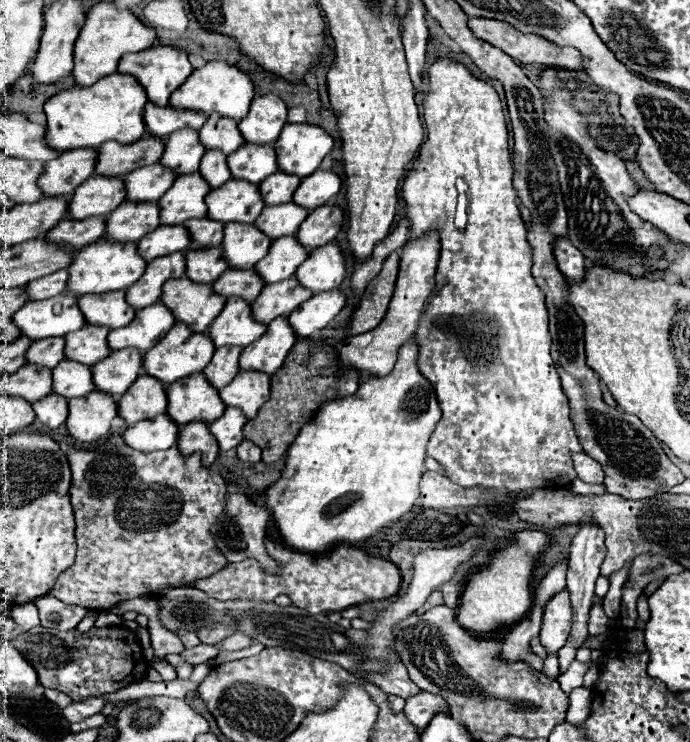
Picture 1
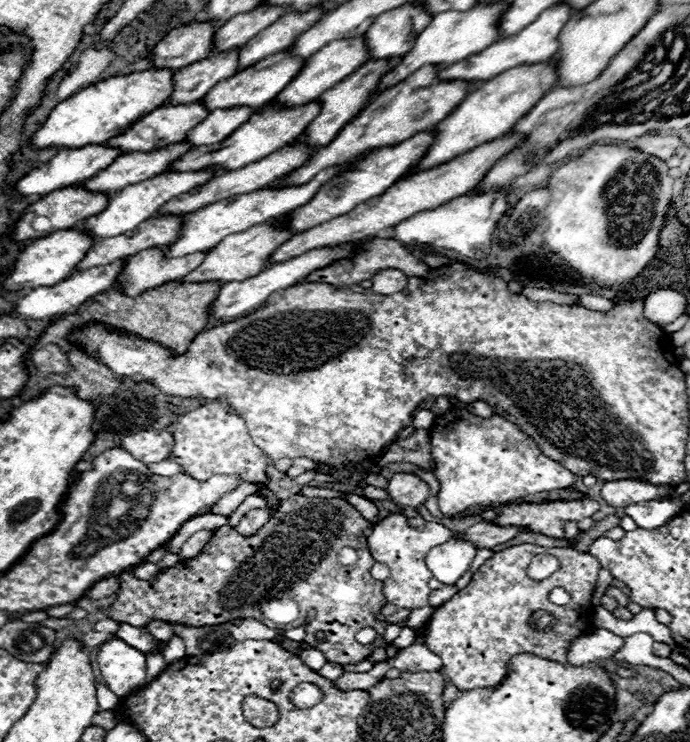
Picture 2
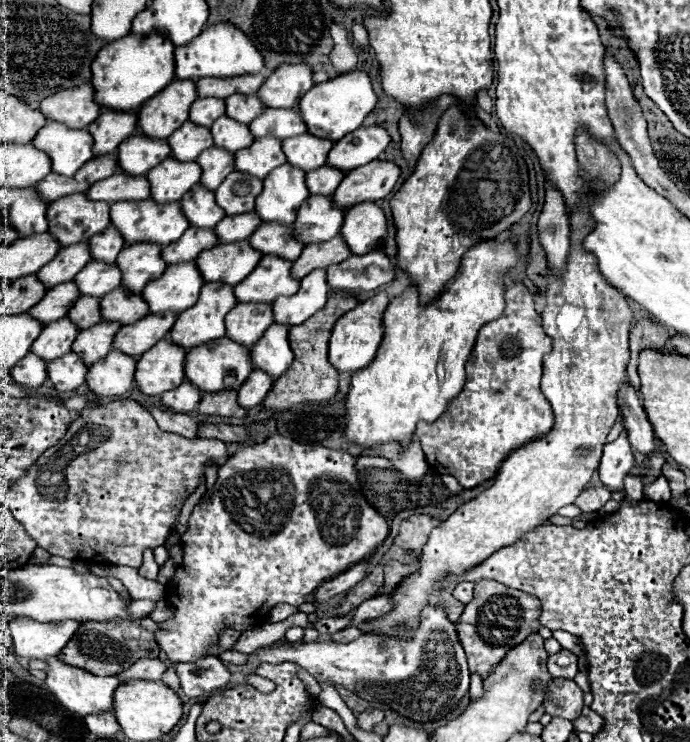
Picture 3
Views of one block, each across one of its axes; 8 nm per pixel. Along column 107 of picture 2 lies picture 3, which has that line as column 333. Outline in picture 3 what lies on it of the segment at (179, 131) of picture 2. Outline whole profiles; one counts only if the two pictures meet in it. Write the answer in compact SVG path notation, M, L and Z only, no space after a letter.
M300 134L296 138L288 138L282 142L282 150L286 154L288 164L310 172L326 164L326 154L334 146L332 140L322 140L312 134Z

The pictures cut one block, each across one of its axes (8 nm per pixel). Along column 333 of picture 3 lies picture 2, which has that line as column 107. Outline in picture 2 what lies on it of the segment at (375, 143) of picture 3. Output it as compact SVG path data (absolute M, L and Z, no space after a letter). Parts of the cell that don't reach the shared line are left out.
M84 146L82 150L60 150L54 158L44 162L40 168L34 168L24 178L20 178L14 186L14 190L18 196L24 196L24 198L46 196L54 190L62 190L62 188L80 184L80 182L96 176L100 170L108 168L118 156L120 156L120 150L112 150L108 146Z

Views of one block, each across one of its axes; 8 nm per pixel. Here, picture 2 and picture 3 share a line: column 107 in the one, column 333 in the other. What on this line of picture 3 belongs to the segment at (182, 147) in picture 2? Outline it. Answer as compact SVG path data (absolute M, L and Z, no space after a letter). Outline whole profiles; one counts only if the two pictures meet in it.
M322 166L320 170L312 170L306 174L306 186L312 196L332 196L346 174L342 170L332 170Z

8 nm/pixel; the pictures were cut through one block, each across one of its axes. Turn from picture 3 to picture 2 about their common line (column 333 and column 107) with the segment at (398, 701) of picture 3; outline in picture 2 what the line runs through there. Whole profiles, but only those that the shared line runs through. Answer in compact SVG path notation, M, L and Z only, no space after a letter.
M118 638L108 640L100 646L98 668L106 686L116 696L124 696L130 690L142 686L146 678L144 654Z

